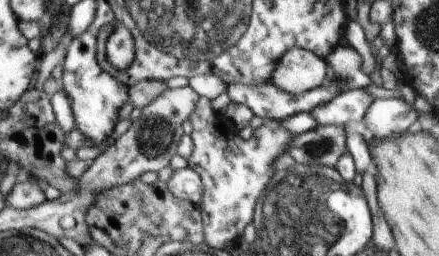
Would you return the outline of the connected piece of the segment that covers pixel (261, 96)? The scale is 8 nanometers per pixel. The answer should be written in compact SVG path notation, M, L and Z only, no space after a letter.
M334 78L323 86L318 86L314 90L308 90L296 95L277 88L270 79L267 82L260 83L260 85L248 85L240 82L229 83L225 87L225 92L229 97L229 101L246 105L253 115L257 115L260 119L281 122L282 119L286 119L295 113L302 111L312 112L315 107L327 104L333 97L341 94L341 81Z

